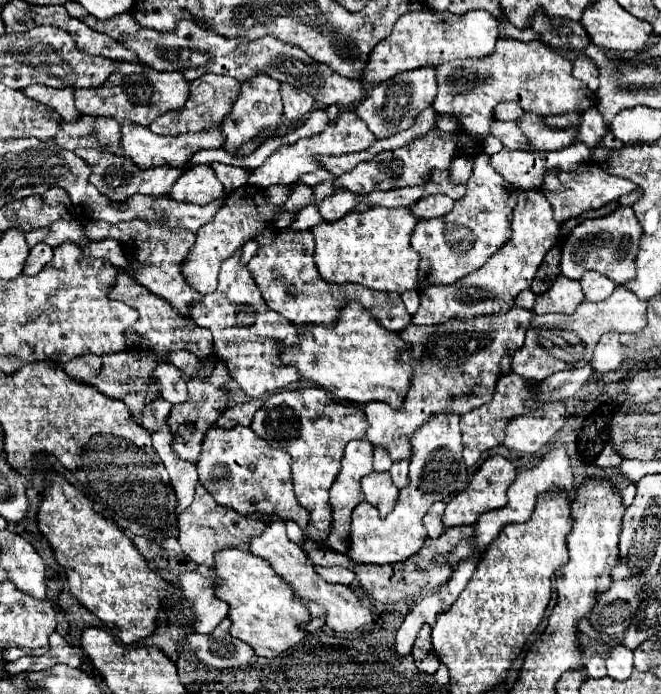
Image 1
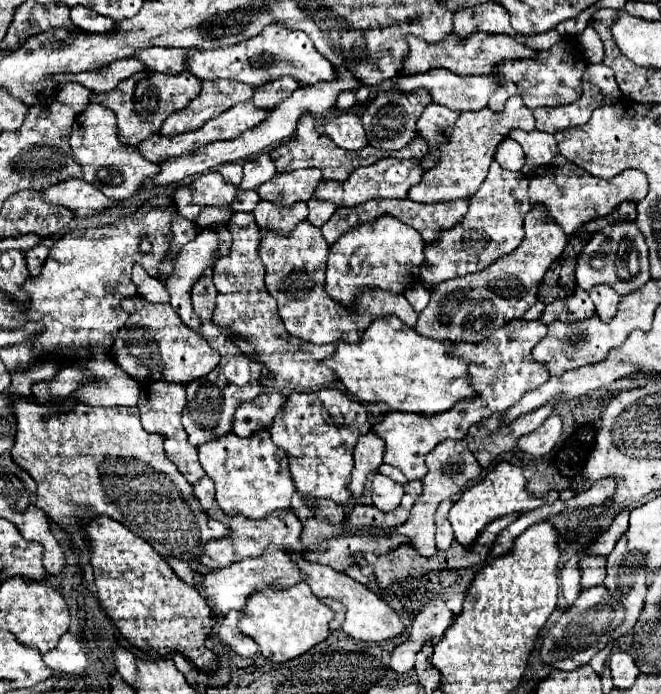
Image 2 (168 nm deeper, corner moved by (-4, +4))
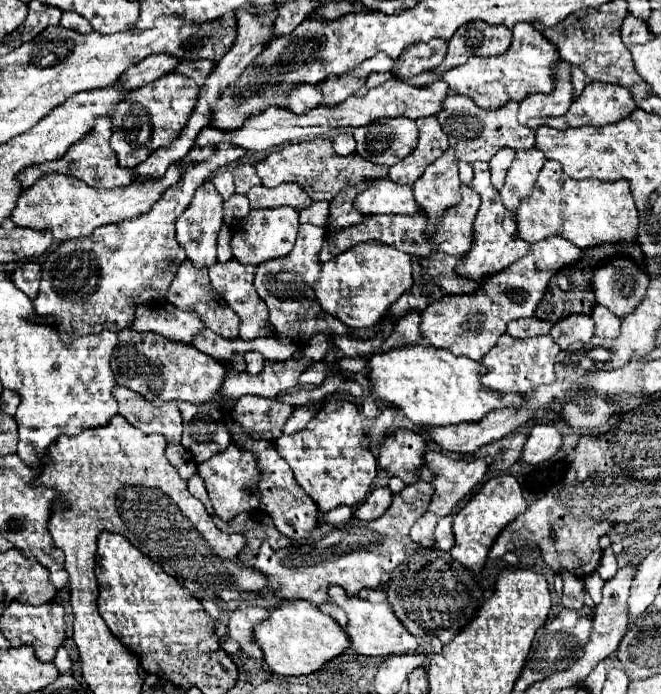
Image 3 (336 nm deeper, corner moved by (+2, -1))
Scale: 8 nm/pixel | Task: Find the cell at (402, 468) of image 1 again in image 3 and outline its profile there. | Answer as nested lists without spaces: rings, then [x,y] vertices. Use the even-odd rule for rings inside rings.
[[[413,482],[393,496],[391,506],[381,518],[369,524],[361,524],[353,518],[339,526],[321,524],[309,534],[309,538],[293,540],[279,552],[269,548],[269,544],[263,544],[253,568],[261,570],[267,576],[269,590],[275,596],[285,600],[303,598],[317,606],[331,602],[327,594],[329,586],[341,586],[347,596],[357,596],[361,588],[377,588],[385,572],[393,572],[419,548],[411,540],[409,530],[427,512],[433,492],[433,484]]]

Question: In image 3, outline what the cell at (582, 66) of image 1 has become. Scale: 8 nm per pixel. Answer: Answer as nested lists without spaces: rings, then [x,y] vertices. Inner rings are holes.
[[[593,82],[593,84],[585,86],[581,98],[577,98],[571,104],[567,114],[563,114],[561,118],[531,118],[531,120],[527,120],[527,126],[531,130],[537,130],[539,126],[551,126],[555,130],[583,128],[583,126],[605,126],[605,124],[613,124],[613,122],[619,122],[619,120],[627,118],[633,110],[637,110],[637,104],[635,104],[635,100],[633,100],[633,96],[627,88],[621,88],[617,84]]]

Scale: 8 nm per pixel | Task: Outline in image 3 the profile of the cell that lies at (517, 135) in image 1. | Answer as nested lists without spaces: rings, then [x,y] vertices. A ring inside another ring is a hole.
[[[537,148],[515,154],[515,160],[507,172],[505,186],[499,192],[505,208],[513,214],[513,218],[517,218],[519,204],[531,196],[543,164],[545,164],[545,156],[541,156]]]

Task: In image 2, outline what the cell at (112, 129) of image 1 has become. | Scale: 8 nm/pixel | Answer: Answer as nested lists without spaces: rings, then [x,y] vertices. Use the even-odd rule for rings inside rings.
[[[97,103],[89,105],[75,119],[69,143],[73,149],[73,159],[83,167],[85,181],[97,187],[109,199],[115,199],[115,201],[131,199],[145,185],[145,181],[159,175],[159,167],[155,167],[153,163],[147,163],[143,155],[139,155],[137,147],[121,143],[115,113],[107,107],[99,107]]]

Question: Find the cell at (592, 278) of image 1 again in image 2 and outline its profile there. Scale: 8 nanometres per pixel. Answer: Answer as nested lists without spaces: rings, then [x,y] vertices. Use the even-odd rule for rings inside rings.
[[[595,285],[595,287],[589,289],[589,297],[595,303],[597,315],[601,319],[611,319],[611,315],[615,315],[617,303],[619,303],[619,295],[617,295],[617,291],[613,291],[613,287]]]

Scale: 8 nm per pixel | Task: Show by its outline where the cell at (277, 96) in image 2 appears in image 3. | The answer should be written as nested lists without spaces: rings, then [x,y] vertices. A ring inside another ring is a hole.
[[[301,84],[301,88],[297,88],[297,92],[293,92],[293,96],[289,96],[289,110],[295,114],[305,114],[311,108],[317,108],[323,104],[323,94],[309,86],[309,84]]]

